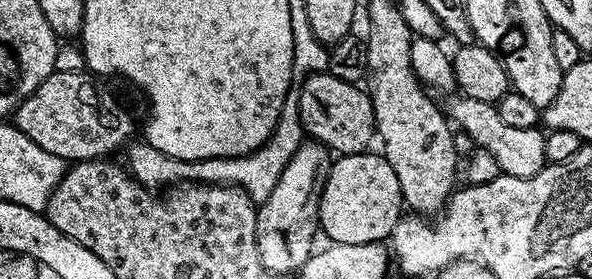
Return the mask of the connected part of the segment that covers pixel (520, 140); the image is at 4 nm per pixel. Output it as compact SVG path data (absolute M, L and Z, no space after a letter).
M457 96L450 103L445 103L444 110L449 121L459 130L463 130L474 141L475 147L479 150L492 152L496 159L499 171L508 176L536 176L542 167L547 165L545 156L545 142L547 135L538 128L511 128L504 124L498 115L498 107L495 103L484 100L472 100L465 96Z

